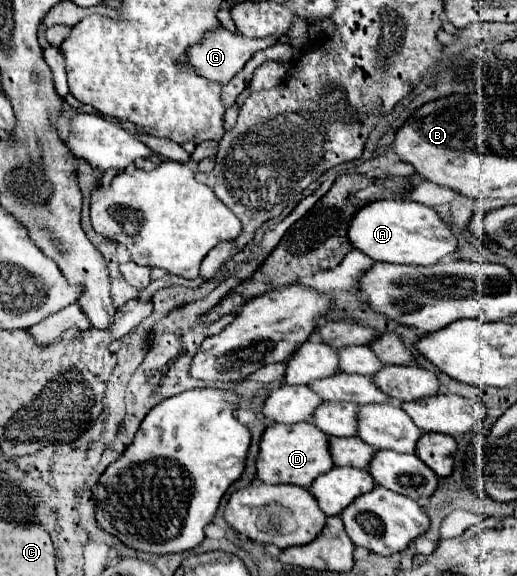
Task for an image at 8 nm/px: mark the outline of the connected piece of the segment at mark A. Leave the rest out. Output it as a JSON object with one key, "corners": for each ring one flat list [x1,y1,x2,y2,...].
{"corners":[[377,200,357,210,349,224,349,242,375,262,431,266,457,250,457,238,429,206,409,200]]}

